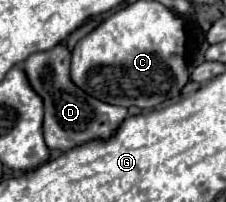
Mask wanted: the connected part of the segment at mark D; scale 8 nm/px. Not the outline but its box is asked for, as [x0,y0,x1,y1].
[24,45,128,151]

